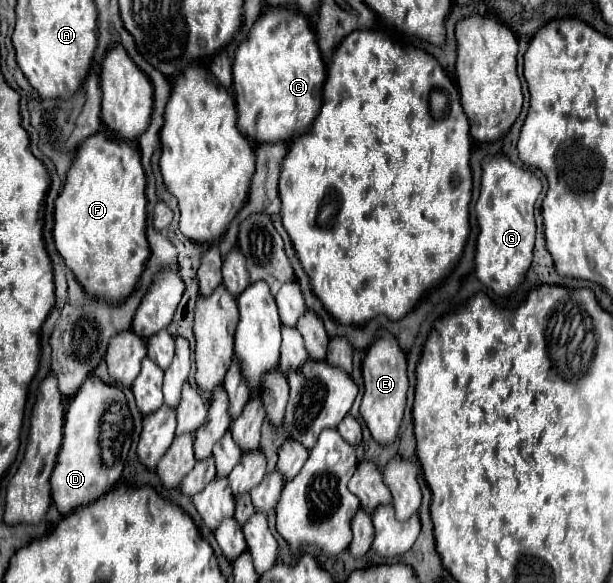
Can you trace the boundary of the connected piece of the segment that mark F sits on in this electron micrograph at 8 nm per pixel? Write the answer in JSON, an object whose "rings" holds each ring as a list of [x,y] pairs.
{"rings":[[[107,129],[85,139],[75,153],[75,159],[67,171],[67,181],[55,201],[53,241],[57,253],[65,261],[65,267],[75,275],[87,295],[101,297],[105,301],[125,301],[125,297],[133,293],[145,261],[151,255],[145,237],[145,207],[145,173],[141,167],[139,149]]]}

